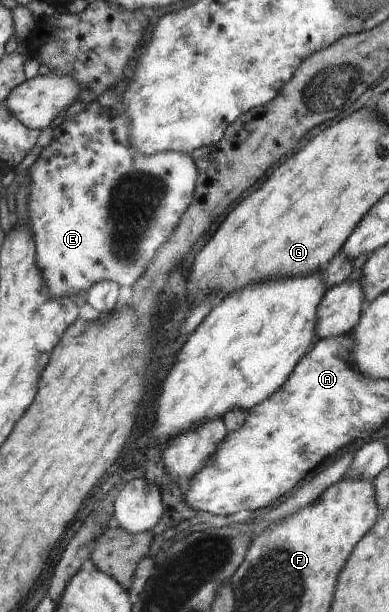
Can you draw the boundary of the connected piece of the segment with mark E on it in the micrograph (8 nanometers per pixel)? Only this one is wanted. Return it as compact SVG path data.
M91 100L89 104L85 104L84 109L77 115L67 117L64 121L54 125L53 138L50 144L43 148L39 157L28 168L31 178L28 185L29 194L26 196L26 208L29 215L26 225L27 230L32 231L33 238L36 241L36 259L43 271L45 286L48 286L49 294L52 294L53 298L76 297L77 294L86 296L87 291L93 284L104 280L121 284L121 286L133 286L135 280L143 274L145 266L153 260L155 250L175 232L181 215L188 209L193 200L197 180L197 166L195 166L191 155L175 151L141 154L129 144L129 131L127 116L115 114L113 108L103 108L96 100Z

